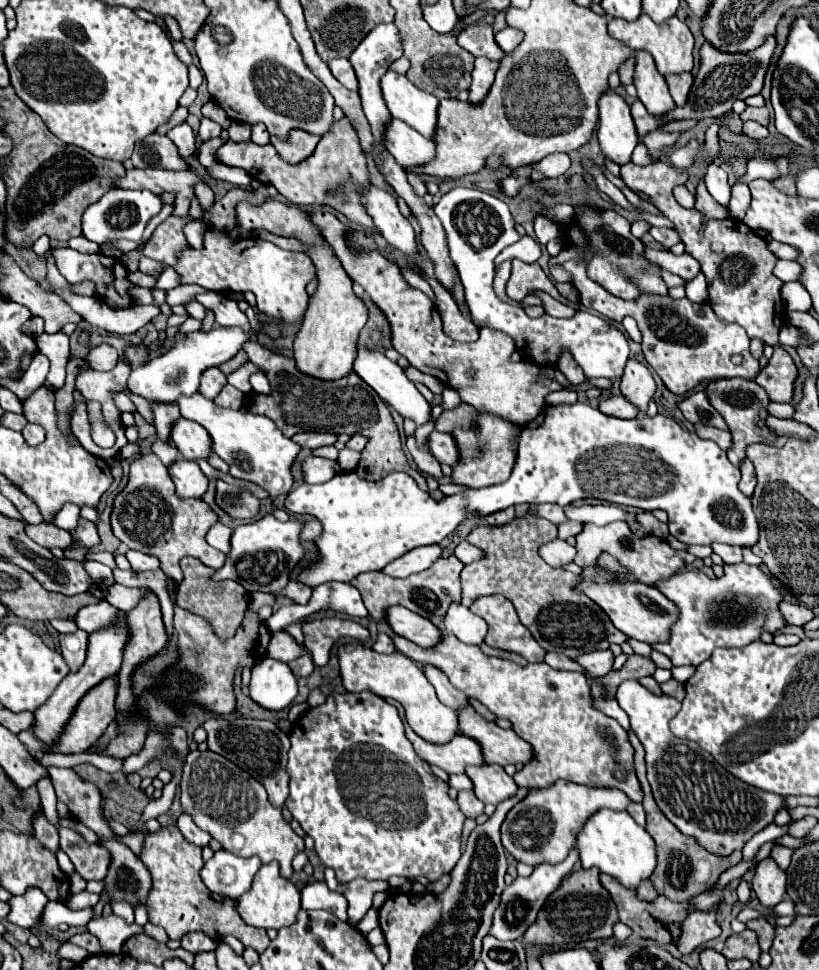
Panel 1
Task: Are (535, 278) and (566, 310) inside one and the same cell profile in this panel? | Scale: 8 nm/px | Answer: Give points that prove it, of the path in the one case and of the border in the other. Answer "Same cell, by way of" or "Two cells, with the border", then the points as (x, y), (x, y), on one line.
Two cells, with the border (529, 294), (529, 292), (531, 291), (546, 292), (548, 293), (548, 295), (551, 295), (557, 301), (560, 301), (565, 305), (570, 305), (576, 311)

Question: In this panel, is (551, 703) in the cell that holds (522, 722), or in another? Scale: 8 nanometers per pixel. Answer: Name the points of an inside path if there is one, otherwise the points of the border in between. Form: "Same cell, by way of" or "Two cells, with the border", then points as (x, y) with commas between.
Same cell, by way of (538, 714)

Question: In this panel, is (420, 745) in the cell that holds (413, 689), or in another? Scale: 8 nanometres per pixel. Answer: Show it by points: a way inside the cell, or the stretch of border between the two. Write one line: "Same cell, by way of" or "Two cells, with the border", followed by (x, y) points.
Two cells, with the border (385, 698), (395, 699), (403, 705), (408, 725), (428, 743), (445, 745), (452, 741), (456, 735), (460, 734)

